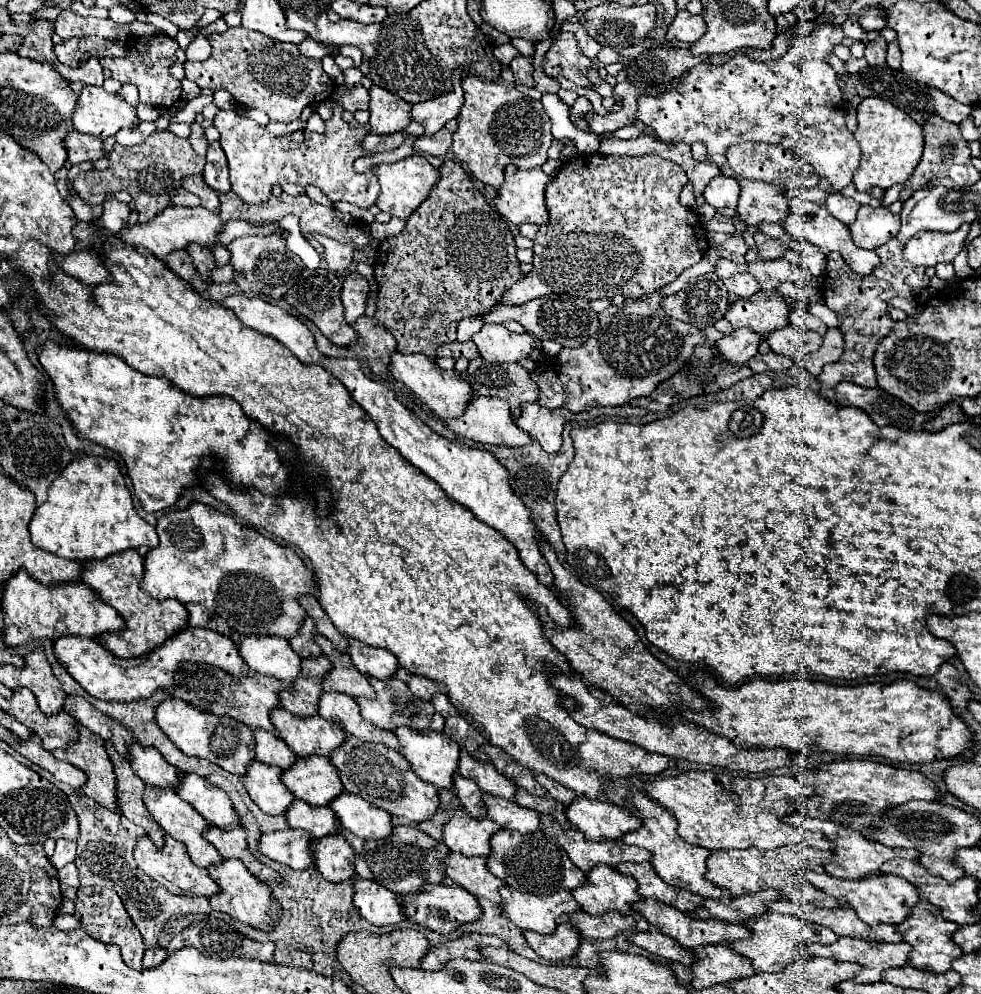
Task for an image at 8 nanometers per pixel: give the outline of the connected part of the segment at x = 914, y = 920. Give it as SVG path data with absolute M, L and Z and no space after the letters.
M921 899L918 905L912 909L912 915L902 925L898 925L898 931L902 933L904 941L912 945L910 965L914 965L918 969L934 971L934 973L946 973L946 971L952 969L952 961L962 955L960 945L956 945L954 939L952 939L958 925L944 919L937 907L924 900Z

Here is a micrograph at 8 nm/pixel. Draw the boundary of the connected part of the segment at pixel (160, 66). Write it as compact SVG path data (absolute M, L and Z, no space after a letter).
M148 35L148 37L134 37L128 41L128 55L122 59L100 59L104 69L110 69L112 79L120 83L134 83L140 89L140 101L154 105L154 107L172 107L182 95L182 83L170 75L170 67L176 61L178 43L166 35Z

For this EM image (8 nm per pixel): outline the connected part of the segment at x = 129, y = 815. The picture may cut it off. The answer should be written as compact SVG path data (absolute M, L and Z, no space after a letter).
M110 745L106 747L108 755L114 763L114 773L116 773L116 791L118 791L118 807L122 811L122 815L126 815L126 819L130 819L132 823L140 825L146 829L146 835L158 845L164 845L164 831L162 827L154 821L154 817L148 813L144 801L142 801L142 793L146 789L146 783L132 771L130 761L122 755L116 753L116 749Z

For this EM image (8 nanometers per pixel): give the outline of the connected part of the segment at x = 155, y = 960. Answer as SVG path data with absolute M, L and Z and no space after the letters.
M160 947L148 949L148 951L144 953L144 967L146 967L146 969L154 969L154 967L160 965L164 959L166 959L166 951L164 951L164 949L160 949Z

